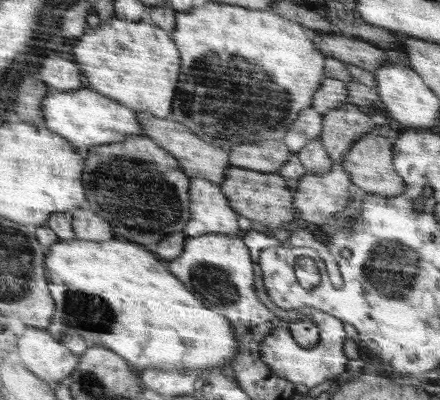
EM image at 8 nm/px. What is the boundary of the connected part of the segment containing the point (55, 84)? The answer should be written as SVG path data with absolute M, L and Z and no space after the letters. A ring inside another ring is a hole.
M49 53L39 63L40 79L53 90L74 91L86 87L80 66L71 58Z

